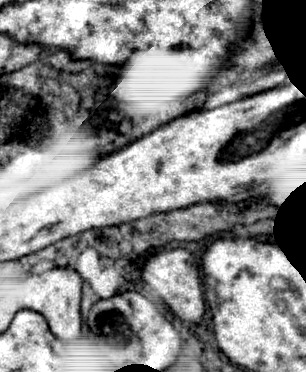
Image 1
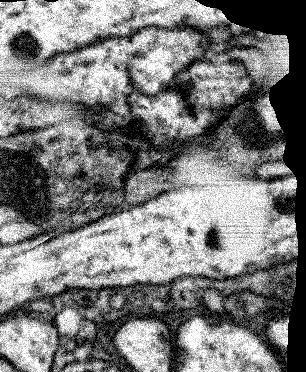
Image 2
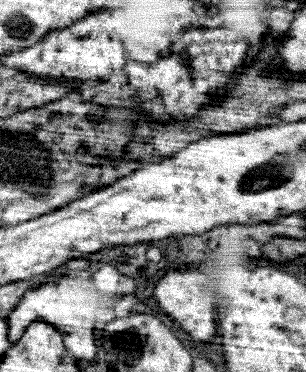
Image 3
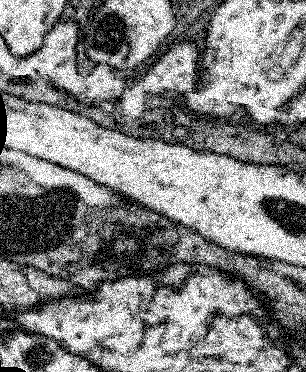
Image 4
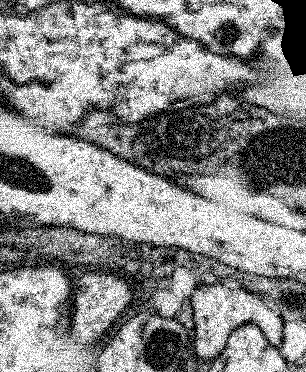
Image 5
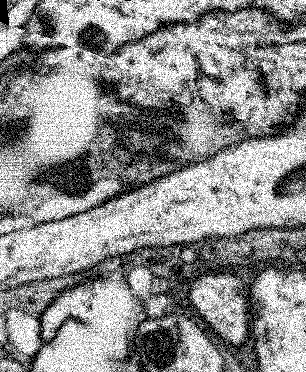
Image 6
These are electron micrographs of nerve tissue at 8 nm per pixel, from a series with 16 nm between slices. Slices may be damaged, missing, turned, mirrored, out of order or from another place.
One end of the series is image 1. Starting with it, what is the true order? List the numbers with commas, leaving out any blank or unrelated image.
1, 5, 4, 6, 3, 2

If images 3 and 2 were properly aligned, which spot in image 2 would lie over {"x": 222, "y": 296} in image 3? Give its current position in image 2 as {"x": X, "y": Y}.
{"x": 182, "y": 348}

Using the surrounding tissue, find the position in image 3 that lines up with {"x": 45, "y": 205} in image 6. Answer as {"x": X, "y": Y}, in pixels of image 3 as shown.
{"x": 10, "y": 207}

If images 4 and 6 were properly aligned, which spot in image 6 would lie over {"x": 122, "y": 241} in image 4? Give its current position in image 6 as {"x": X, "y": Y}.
{"x": 137, "y": 144}

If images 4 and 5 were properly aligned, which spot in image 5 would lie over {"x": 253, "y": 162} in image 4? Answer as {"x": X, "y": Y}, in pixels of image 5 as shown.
{"x": 61, "y": 227}

